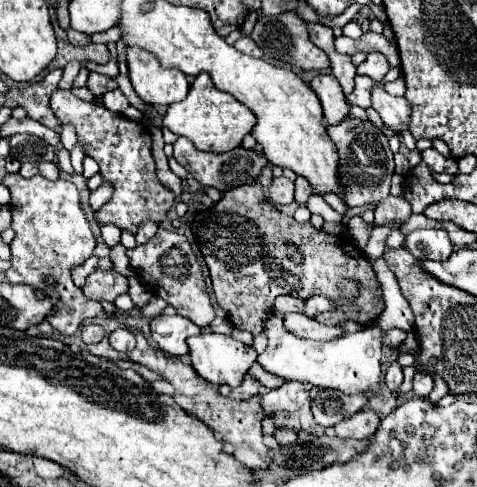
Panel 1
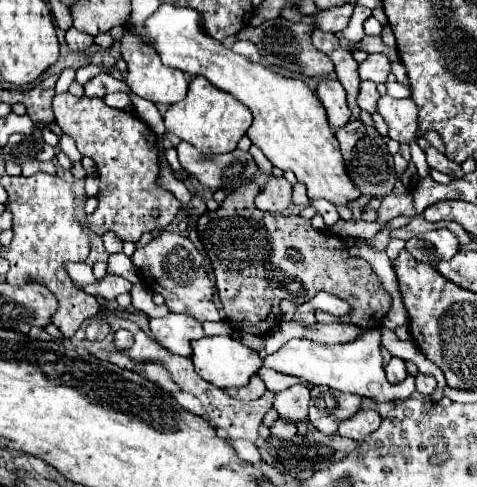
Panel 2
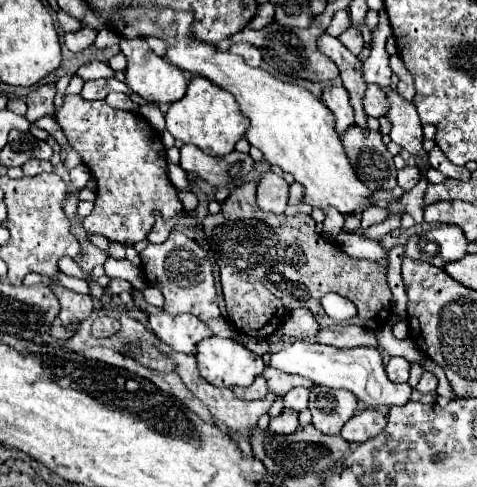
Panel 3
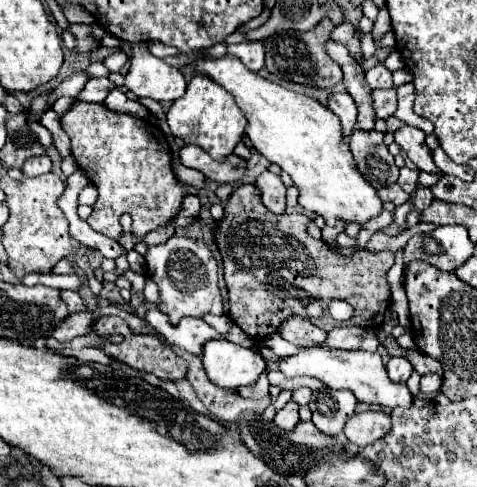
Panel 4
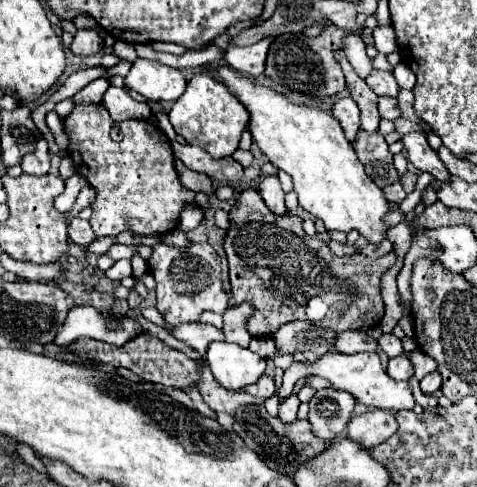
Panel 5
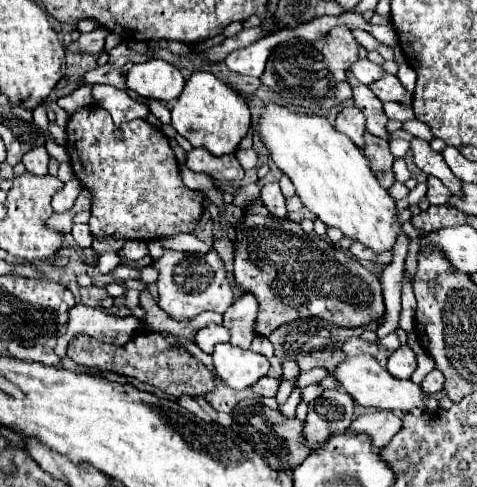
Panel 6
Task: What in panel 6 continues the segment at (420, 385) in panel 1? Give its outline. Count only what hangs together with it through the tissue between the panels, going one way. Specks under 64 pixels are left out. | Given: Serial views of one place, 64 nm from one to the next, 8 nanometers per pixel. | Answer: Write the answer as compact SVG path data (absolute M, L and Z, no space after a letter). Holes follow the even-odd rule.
M434 368L434 370L424 378L422 388L424 388L424 392L426 392L428 396L440 392L440 390L444 388L444 376L442 376L442 372L440 372L438 368Z

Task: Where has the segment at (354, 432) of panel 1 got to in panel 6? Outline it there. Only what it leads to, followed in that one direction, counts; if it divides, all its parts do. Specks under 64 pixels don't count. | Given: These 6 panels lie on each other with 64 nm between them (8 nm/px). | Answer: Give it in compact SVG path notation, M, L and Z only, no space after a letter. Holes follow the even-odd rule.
M376 410L362 414L350 426L350 430L354 432L368 434L376 448L388 446L388 442L400 432L400 428L402 428L402 420L390 410Z

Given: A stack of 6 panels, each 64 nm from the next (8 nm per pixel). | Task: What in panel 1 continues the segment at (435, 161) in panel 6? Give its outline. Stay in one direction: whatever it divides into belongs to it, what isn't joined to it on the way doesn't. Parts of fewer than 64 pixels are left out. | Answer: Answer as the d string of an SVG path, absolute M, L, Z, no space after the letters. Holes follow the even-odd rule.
M376 82L374 92L372 92L372 108L380 114L384 124L394 130L396 136L400 136L404 130L408 130L412 106L406 98L394 98L390 96L384 86Z

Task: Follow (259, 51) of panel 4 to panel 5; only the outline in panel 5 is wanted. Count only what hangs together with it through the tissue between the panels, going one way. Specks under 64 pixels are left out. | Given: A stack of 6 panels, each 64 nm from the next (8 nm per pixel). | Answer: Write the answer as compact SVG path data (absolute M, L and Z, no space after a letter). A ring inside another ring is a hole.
M264 38L252 46L240 46L240 48L228 48L224 54L224 60L228 62L230 68L250 74L254 78L258 78L264 72L264 62L266 62L266 54L268 48L272 44L274 38Z

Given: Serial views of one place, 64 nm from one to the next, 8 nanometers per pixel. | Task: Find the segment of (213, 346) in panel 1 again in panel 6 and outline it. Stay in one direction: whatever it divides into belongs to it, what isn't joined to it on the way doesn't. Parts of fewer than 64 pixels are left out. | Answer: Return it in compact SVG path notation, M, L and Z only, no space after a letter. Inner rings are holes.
M218 344L214 348L212 360L218 376L234 390L250 388L270 370L270 360L266 356L232 344Z

